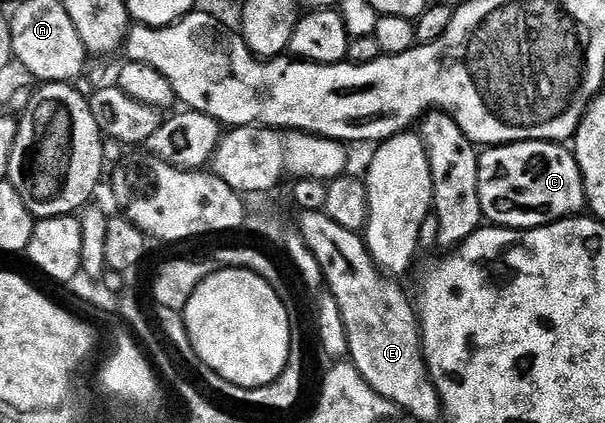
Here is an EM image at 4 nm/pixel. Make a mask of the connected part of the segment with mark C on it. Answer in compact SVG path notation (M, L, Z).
M510 142L508 146L491 146L480 151L477 159L479 164L479 204L486 223L495 226L504 226L507 230L534 230L540 226L550 226L552 222L564 222L572 219L582 209L586 209L585 201L585 181L581 175L581 169L577 163L577 158L573 155L572 149L568 145L560 142Z

